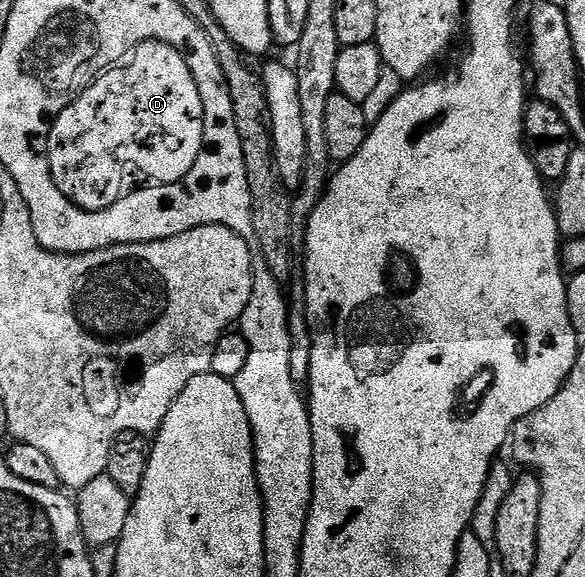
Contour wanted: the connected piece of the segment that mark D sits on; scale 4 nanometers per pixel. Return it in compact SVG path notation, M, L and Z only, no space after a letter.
M162 41L139 43L124 56L119 65L104 72L95 83L88 84L69 107L52 122L48 138L48 160L54 185L69 201L87 211L101 211L116 198L121 166L132 161L170 182L182 183L198 153L204 148L204 110L198 85L188 68L185 52Z

